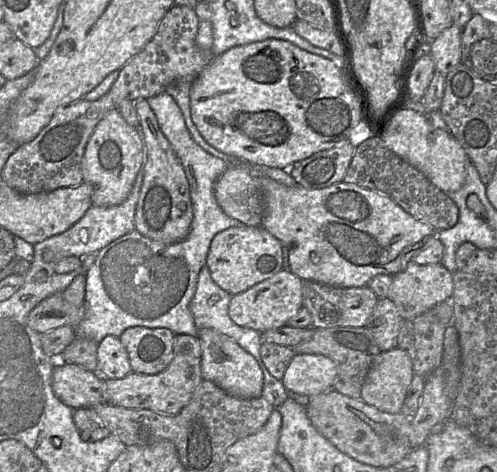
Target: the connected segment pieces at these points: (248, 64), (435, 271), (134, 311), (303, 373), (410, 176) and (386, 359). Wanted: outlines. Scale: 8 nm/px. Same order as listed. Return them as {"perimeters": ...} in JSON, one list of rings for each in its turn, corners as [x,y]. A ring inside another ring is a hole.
{"perimeters":[[[[266,39],[246,45],[235,46],[226,52],[215,56],[205,66],[191,84],[190,108],[191,117],[203,138],[217,150],[242,160],[254,167],[271,167],[284,169],[285,167],[302,161],[313,154],[331,149],[335,146],[343,146],[349,142],[350,131],[360,122],[358,99],[345,84],[339,70],[339,64],[322,56],[307,52],[293,43],[281,39]]],[[[412,259],[406,268],[392,277],[388,299],[396,306],[404,320],[412,319],[434,306],[451,299],[453,293],[453,274],[441,263],[419,265]]],[[[166,91],[150,97],[147,100],[156,115],[161,131],[170,142],[184,168],[190,188],[193,219],[190,231],[187,237],[183,240],[172,244],[166,244],[143,236],[140,232],[134,229],[99,250],[94,264],[85,272],[83,272],[81,266],[65,275],[57,275],[54,278],[52,287],[54,291],[58,291],[59,293],[67,288],[67,283],[73,282],[77,275],[81,273],[85,274],[86,286],[83,304],[85,314],[82,320],[75,326],[75,332],[76,335],[92,339],[97,343],[100,343],[107,335],[120,337],[124,330],[134,326],[166,328],[172,331],[175,335],[185,334],[198,337],[199,330],[194,323],[190,311],[190,303],[196,291],[199,273],[206,265],[207,255],[212,239],[216,234],[225,229],[244,225],[238,220],[226,215],[218,205],[214,195],[214,188],[217,180],[226,171],[230,164],[235,163],[228,163],[209,154],[193,140],[186,127],[181,109],[173,97]]],[[[296,354],[288,365],[282,383],[289,394],[312,397],[333,388],[338,370],[335,362],[328,356],[319,354]]],[[[372,136],[355,148],[343,182],[386,195],[405,212],[436,231],[450,229],[458,222],[459,210],[454,201],[422,172],[387,148],[381,137]]],[[[405,350],[382,351],[372,362],[361,398],[381,411],[400,413],[414,375],[411,358]]]]}

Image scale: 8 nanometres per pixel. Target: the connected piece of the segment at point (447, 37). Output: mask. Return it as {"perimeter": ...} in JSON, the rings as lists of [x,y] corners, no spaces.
{"perimeter":[[[452,24],[430,42],[435,70],[445,77],[461,63],[461,38],[462,29]]]}

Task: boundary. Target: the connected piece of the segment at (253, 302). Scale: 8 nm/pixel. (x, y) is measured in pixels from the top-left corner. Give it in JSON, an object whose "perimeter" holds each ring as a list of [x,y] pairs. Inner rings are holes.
{"perimeter":[[[283,268],[277,274],[248,290],[233,295],[229,304],[229,316],[235,324],[264,333],[283,327],[298,313],[302,304],[303,280]]]}

